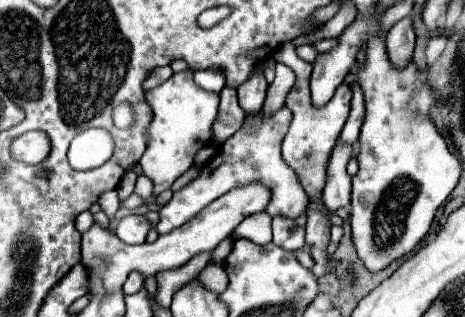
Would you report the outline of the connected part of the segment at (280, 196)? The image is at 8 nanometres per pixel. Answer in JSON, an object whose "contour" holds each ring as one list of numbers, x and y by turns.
{"contour":[[287,106,279,108,271,116,265,116,263,110,255,112,253,116,245,116,243,126,229,140,225,140,225,144,221,146,219,154,211,160,211,164,205,164,195,180,191,180,181,190,173,192,171,202,167,202,159,210,161,220,155,226,155,230,159,234,175,230,177,226,181,226,181,224,189,222,193,216,197,216,215,198,223,196,231,188,245,186,245,184,249,184,253,180,263,182,273,192,271,202,267,206,269,214,287,216,287,218,301,216,311,200,309,200,309,196,305,196,305,190,301,188,301,182,297,180,297,174,293,172,293,168,289,168,285,164,285,160,281,158,281,140,283,140,285,132,287,132,287,128,291,124,291,118,293,118,293,112,289,112]]}

